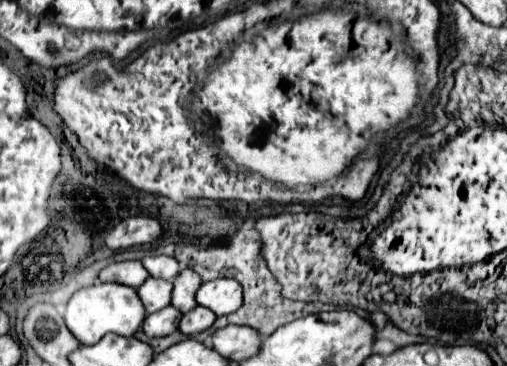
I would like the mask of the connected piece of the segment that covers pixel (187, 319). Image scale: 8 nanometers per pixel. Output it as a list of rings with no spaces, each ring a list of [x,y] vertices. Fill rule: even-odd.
[[[198,305],[198,307],[194,307],[194,309],[190,309],[188,313],[182,315],[178,329],[186,335],[194,335],[194,333],[208,329],[214,323],[214,319],[216,319],[216,315],[210,309]]]

